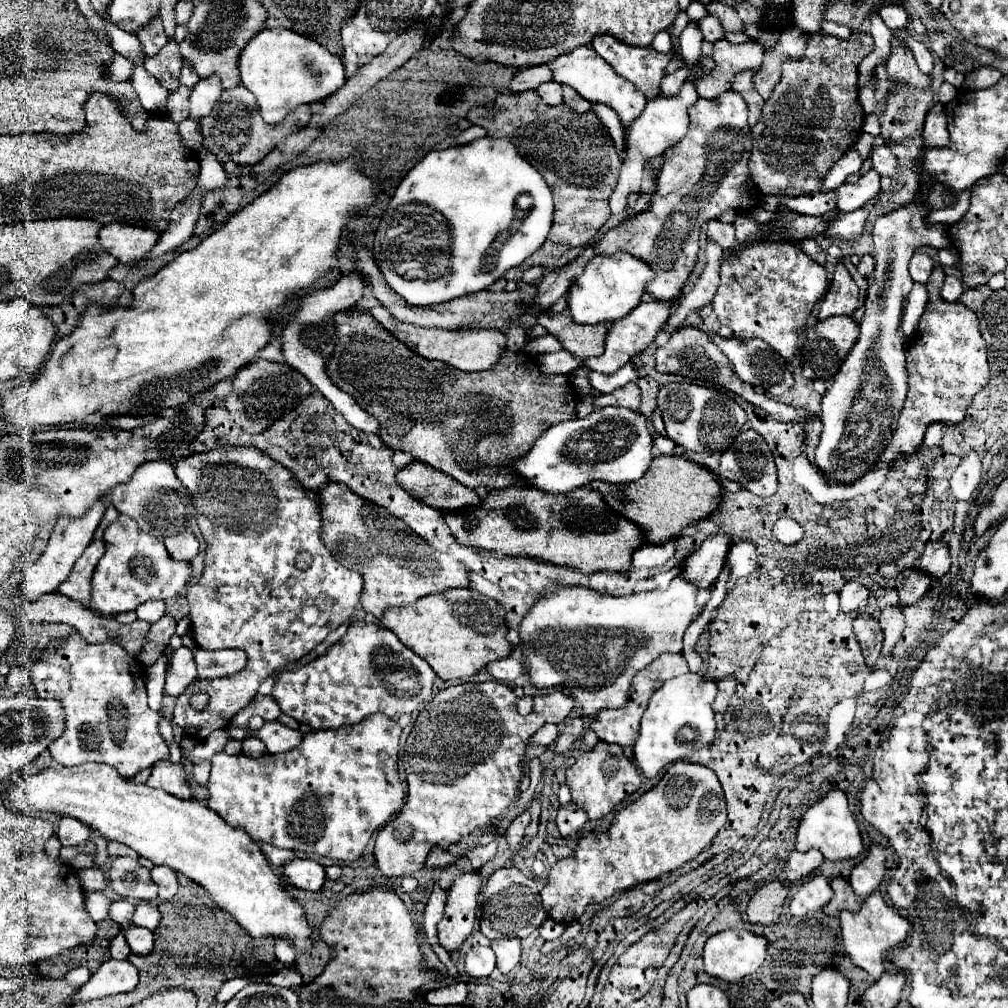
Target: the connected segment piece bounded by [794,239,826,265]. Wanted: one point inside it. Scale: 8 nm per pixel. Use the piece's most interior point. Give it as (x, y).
(810, 246)

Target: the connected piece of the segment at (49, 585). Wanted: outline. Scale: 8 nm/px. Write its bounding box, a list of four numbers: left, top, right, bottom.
[22,495,106,601]

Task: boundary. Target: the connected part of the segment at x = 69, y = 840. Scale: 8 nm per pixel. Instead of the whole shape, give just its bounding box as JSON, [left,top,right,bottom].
[56,817,90,847]

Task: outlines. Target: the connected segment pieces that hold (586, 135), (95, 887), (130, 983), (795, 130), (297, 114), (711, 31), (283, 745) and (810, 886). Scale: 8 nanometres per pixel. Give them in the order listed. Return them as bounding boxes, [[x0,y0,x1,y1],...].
[[468,91,622,269],[78,869,108,893],[68,959,138,1007],[750,31,874,197],[202,85,310,165],[696,15,724,43],[252,721,304,753],[790,875,832,915]]

